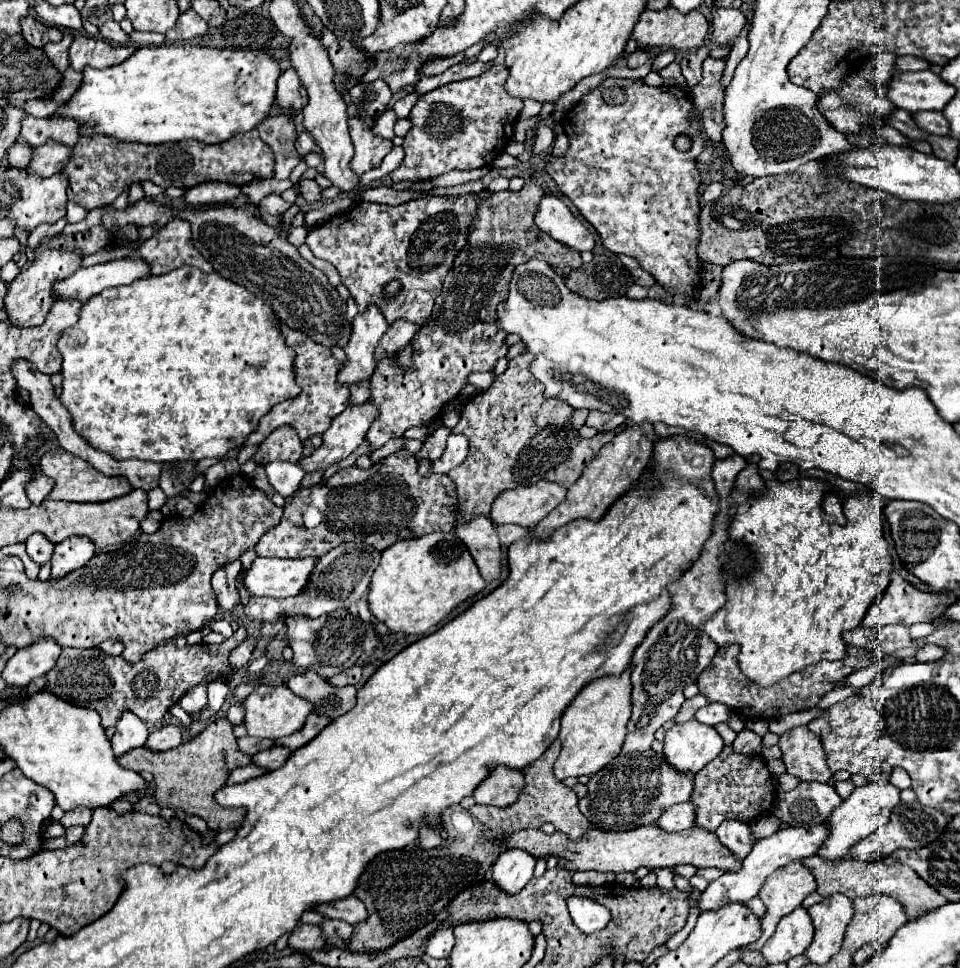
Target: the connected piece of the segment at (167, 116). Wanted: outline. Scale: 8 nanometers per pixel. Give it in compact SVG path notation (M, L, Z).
M161 44L143 46L127 62L111 68L85 68L83 84L67 108L57 114L73 118L81 124L81 134L107 134L117 140L137 140L145 144L199 140L207 144L219 144L235 134L257 128L269 116L275 102L275 84L281 76L279 62L269 54L253 52L223 52L227 48L193 46L193 44Z

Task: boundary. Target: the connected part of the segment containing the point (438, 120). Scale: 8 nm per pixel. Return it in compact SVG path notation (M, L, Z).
M495 64L483 76L461 80L461 82L451 82L447 86L441 86L441 88L431 90L425 96L421 96L411 110L413 128L403 138L405 160L397 170L393 170L389 174L391 180L393 182L433 180L451 170L473 170L473 168L489 166L497 156L501 156L505 152L505 146L513 140L513 128L515 128L515 122L519 120L519 112L523 108L523 100L511 96L505 90L507 76L509 76L507 66Z

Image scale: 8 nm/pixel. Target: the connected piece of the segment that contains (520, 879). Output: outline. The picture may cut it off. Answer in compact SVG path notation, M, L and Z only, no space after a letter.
M507 850L493 866L493 884L507 894L517 894L533 878L535 858L523 850Z

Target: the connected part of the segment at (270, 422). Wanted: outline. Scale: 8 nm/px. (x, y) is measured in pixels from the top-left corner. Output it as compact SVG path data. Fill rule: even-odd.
M283 326L281 330L283 330L283 334L287 338L287 344L297 354L295 372L297 372L297 384L301 386L301 394L299 394L299 398L291 398L291 400L275 404L267 412L267 416L263 416L263 420L259 422L259 428L247 438L247 444L263 442L265 436L271 430L275 430L275 428L279 428L283 424L293 426L297 430L299 438L307 440L313 434L323 434L329 428L331 420L349 406L349 396L351 396L349 394L349 386L337 382L337 374L343 368L343 364L335 360L335 356L331 354L331 350L315 344L313 340L309 340L307 334L303 334L299 330L289 330L287 326Z

